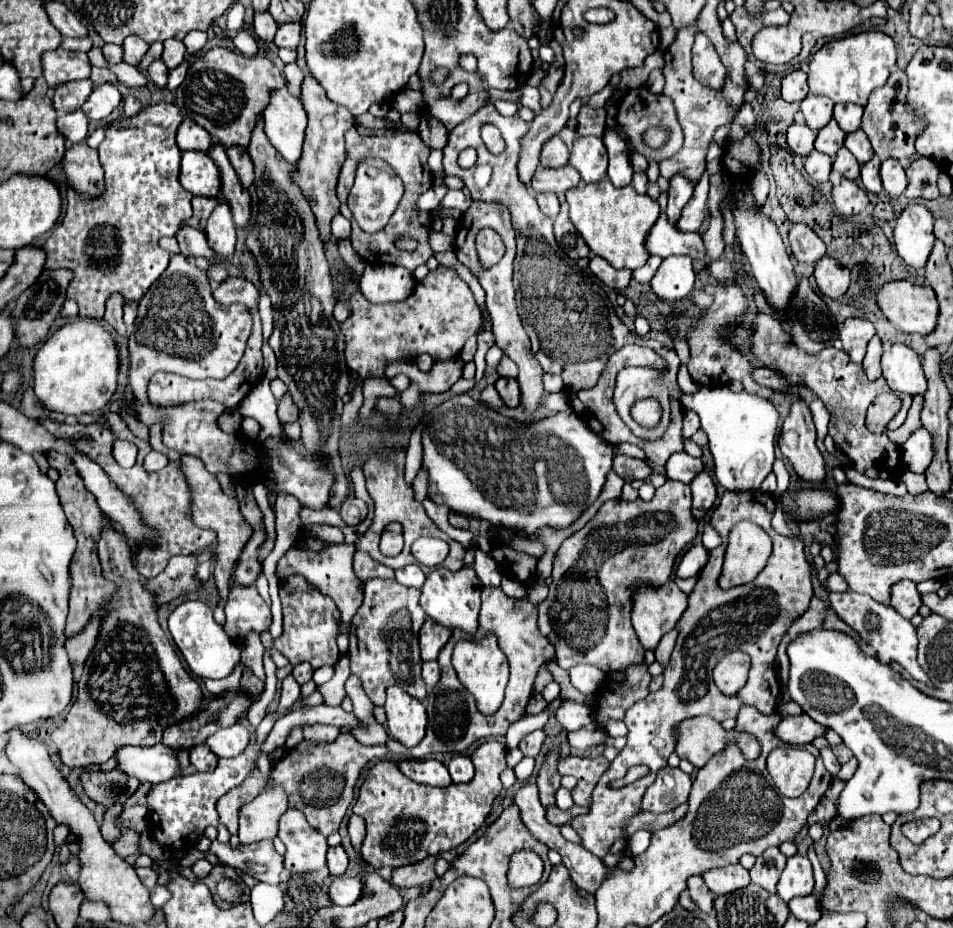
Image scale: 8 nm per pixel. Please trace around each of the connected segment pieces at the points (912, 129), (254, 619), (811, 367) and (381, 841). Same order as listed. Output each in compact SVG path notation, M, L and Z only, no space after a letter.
M893 69L887 83L883 87L879 87L877 91L873 91L873 95L869 97L869 103L867 103L865 113L863 113L861 129L869 137L873 151L877 153L879 159L887 159L887 157L901 159L901 157L913 157L915 155L913 141L917 137L917 131L921 131L923 125L919 121L915 125L915 121L907 115L905 95L907 95L907 75L901 69Z
M231 587L229 601L225 605L225 633L239 645L247 643L247 635L269 631L271 611L255 587Z
M757 313L757 321L753 325L753 335L749 343L751 343L751 353L767 369L779 371L789 385L799 385L799 383L807 385L825 403L827 411L831 413L829 435L833 437L839 451L847 455L853 469L857 469L867 477L881 477L885 473L885 479L895 479L901 473L899 447L891 439L879 439L877 433L869 433L865 427L867 407L879 393L891 391L883 377L879 377L877 381L867 381L863 367L859 363L853 363L847 353L835 353L843 349L827 347L817 355L807 355L795 345L789 345L789 335L783 333L781 323L767 313Z
M499 741L481 743L473 753L475 777L469 783L441 789L405 779L397 769L397 763L389 759L377 761L367 771L353 807L353 813L367 821L367 837L361 847L363 859L375 869L393 869L417 863L431 855L441 855L467 841L485 823L495 797L503 789L499 775L507 767L505 751L505 745Z

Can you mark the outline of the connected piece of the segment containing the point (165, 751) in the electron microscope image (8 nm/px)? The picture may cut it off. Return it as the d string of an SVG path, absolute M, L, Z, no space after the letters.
M163 743L153 747L117 747L113 757L117 761L117 771L153 785L181 773L177 753Z

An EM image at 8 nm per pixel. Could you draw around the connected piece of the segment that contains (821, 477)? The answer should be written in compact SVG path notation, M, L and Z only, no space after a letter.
M795 401L791 405L791 413L781 427L779 447L803 481L825 481L825 461L815 445L815 427L811 421L811 411L803 401Z

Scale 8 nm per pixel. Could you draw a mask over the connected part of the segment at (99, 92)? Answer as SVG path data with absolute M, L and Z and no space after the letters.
M103 83L93 89L93 93L83 103L81 109L89 119L99 121L99 119L107 117L119 103L121 103L121 93L117 91L117 87L111 83Z

